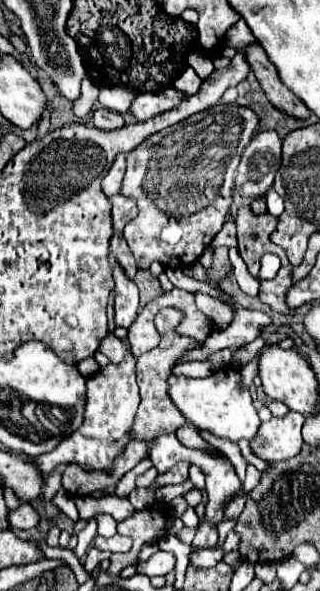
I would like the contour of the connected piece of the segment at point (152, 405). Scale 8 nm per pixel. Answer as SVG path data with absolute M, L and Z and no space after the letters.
M171 326L165 330L159 328L158 332L161 334L161 341L159 346L155 346L153 350L149 350L147 354L137 358L137 384L139 386L140 404L135 416L135 422L131 426L131 440L145 440L151 442L151 438L157 438L159 434L171 434L173 430L177 430L179 426L185 424L183 414L175 408L175 404L171 402L169 394L167 394L167 378L171 374L171 364L183 356L183 352L199 346L195 342L191 342L185 336L179 336Z

